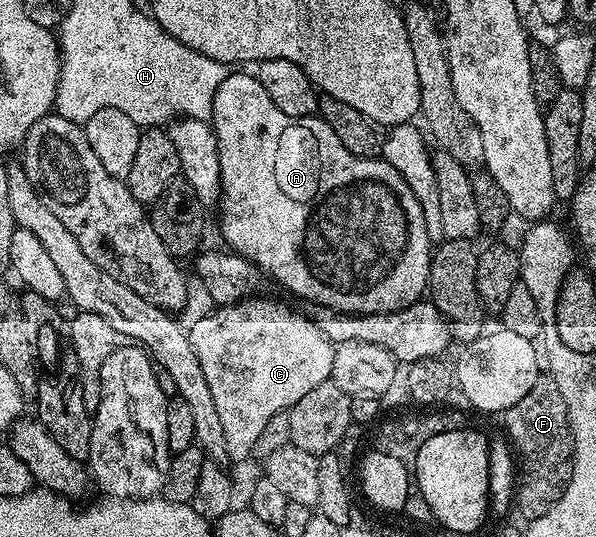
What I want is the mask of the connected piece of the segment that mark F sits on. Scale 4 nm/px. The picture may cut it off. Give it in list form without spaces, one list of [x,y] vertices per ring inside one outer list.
[[[539,376],[532,391],[528,391],[520,403],[506,410],[504,420],[505,436],[520,462],[516,469],[514,497],[522,497],[522,509],[536,520],[562,498],[572,479],[574,466],[574,440],[568,407],[564,407],[564,395],[560,395],[560,387],[556,387],[553,376]]]

